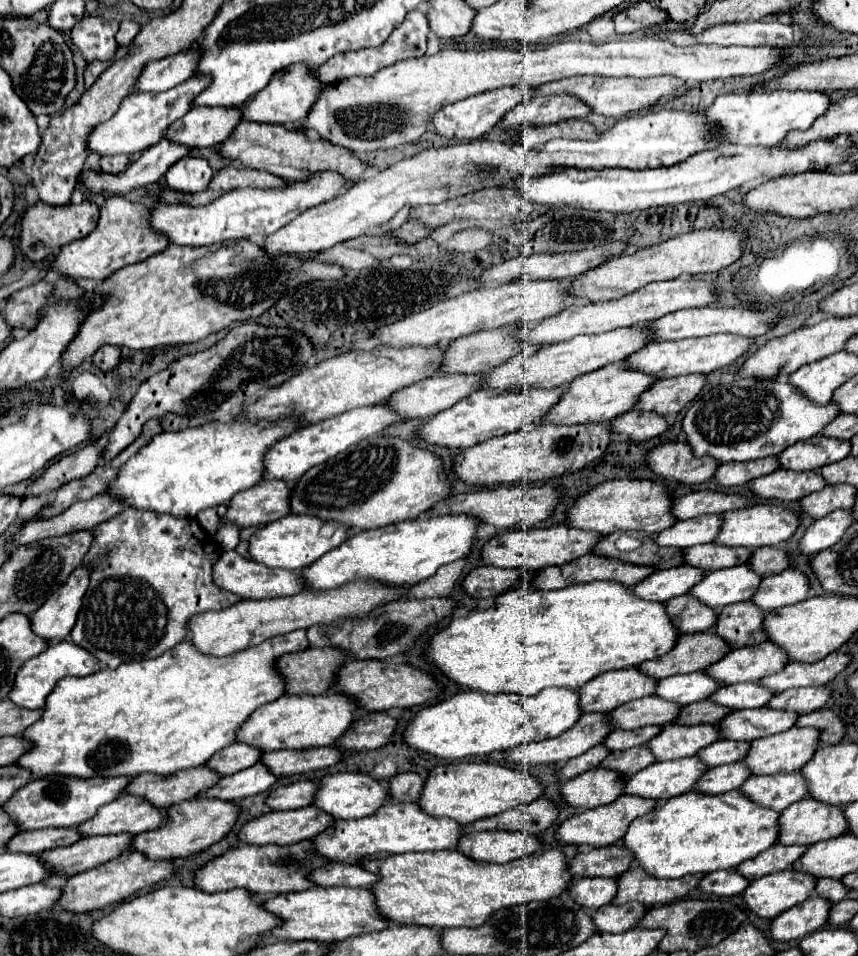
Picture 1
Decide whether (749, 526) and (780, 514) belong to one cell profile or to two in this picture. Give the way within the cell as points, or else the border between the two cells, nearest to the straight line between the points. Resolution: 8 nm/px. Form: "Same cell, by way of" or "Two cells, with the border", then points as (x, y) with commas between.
Same cell, by way of (764, 523)

